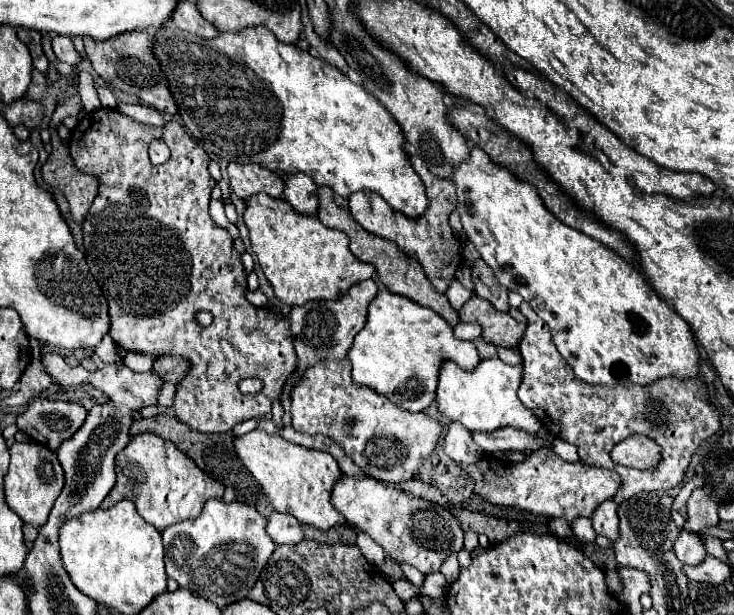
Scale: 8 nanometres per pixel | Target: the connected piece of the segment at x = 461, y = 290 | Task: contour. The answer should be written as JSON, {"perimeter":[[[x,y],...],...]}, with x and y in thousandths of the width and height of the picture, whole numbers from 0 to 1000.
{"perimeter":[[[617,454],[614,463],[612,463],[612,470],[606,473],[606,480],[609,480],[609,486],[614,489],[614,499],[625,506],[625,502],[631,499],[631,493],[634,493],[644,476],[636,473],[636,470],[623,457],[623,454]]]}

